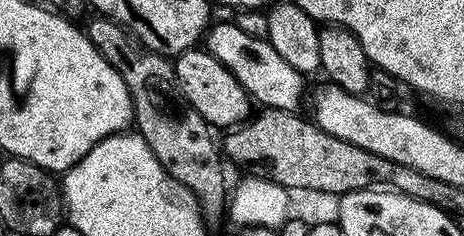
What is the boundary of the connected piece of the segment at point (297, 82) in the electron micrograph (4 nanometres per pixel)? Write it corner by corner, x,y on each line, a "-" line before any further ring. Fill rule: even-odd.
232,22
226,24
211,23
204,37
205,51
213,54
225,68
244,86
246,95
251,101
258,100
263,109
288,109
297,111
304,92
303,73
288,65
284,58
280,58
276,50
272,50
269,40
252,38
252,34
244,34
240,26

